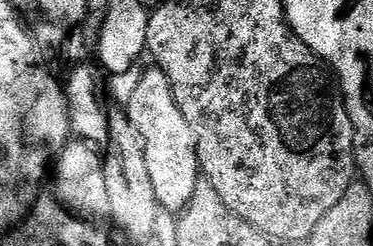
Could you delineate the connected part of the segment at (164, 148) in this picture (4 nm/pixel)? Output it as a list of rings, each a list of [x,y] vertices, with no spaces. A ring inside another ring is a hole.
[[[146,68],[124,111],[137,132],[144,136],[145,163],[161,209],[166,212],[185,210],[200,181],[196,132],[192,132],[188,120],[184,120],[184,112],[180,112],[180,104],[176,104],[176,96],[172,96],[168,76],[157,68]]]

